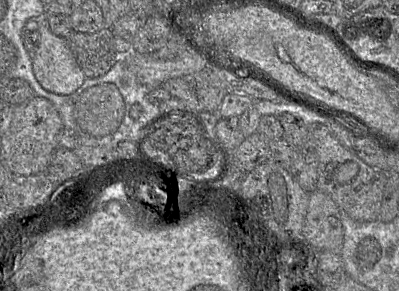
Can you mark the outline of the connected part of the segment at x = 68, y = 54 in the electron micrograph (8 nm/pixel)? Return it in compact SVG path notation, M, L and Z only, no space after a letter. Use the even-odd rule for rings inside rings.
M41 17L40 42L32 55L33 73L48 92L57 95L74 93L84 82L85 75L78 64L67 38L54 34Z

